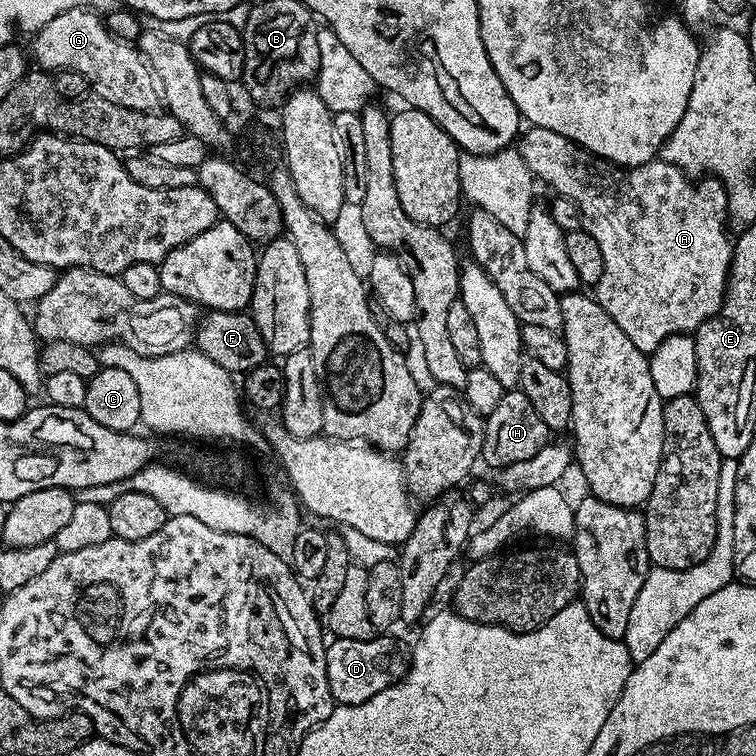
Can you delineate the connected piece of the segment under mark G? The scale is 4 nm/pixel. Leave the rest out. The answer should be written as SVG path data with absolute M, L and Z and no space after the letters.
M71 8L58 18L50 18L31 37L31 55L41 69L49 73L77 72L94 86L95 95L106 98L112 104L129 108L135 112L151 113L155 104L159 105L162 93L158 81L148 67L147 60L140 54L135 43L114 38L104 25L104 16L91 8Z

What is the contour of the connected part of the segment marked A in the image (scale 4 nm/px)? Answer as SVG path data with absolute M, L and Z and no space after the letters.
M535 126L529 127L519 137L518 144L524 153L526 166L530 166L532 175L537 181L545 180L553 188L551 191L555 195L565 196L578 202L578 210L582 210L582 218L584 219L583 231L589 232L594 238L594 242L598 242L598 250L602 250L604 269L602 270L602 278L594 286L596 301L600 303L602 310L606 310L606 314L610 314L610 318L614 318L614 322L618 322L618 326L622 326L622 334L626 334L626 338L630 338L630 342L634 342L634 346L638 346L638 350L650 354L667 336L695 333L696 329L701 328L710 317L716 315L718 309L724 304L724 291L728 288L728 271L732 265L734 247L733 237L731 235L728 237L728 228L730 229L728 192L720 180L715 178L695 180L688 173L683 172L681 168L662 158L651 160L649 164L642 166L624 168L613 160L595 156L593 152L586 150L581 144L575 144L570 138L562 138L562 134L554 134L554 130Z

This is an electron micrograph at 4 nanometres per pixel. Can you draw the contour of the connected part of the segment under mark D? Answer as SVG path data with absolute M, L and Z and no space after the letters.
M376 634L370 640L335 638L325 647L326 682L337 705L361 704L403 680L410 667L409 653L404 653L399 642L388 636L391 635Z

